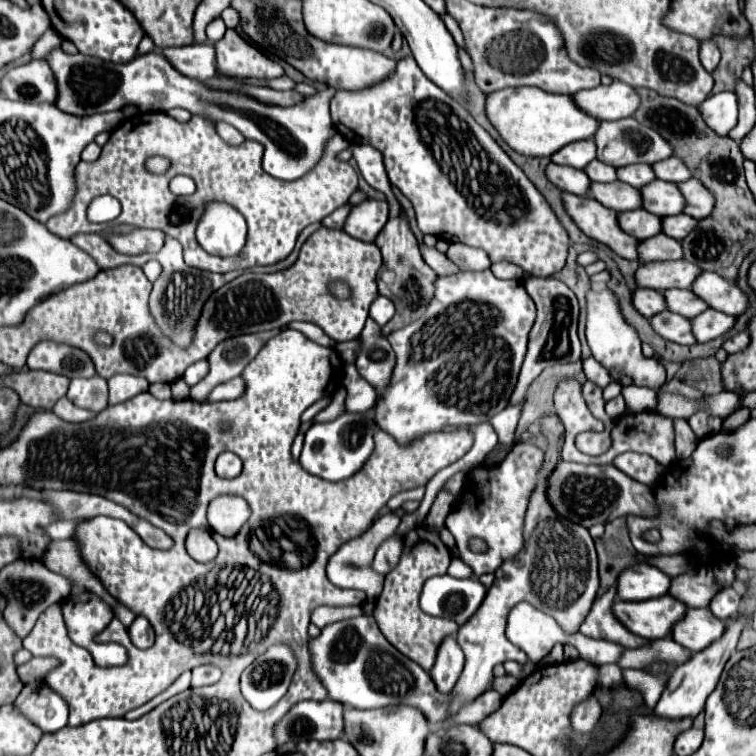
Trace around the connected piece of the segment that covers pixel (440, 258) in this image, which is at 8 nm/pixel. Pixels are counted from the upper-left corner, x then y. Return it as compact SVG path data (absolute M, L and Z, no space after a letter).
M419 243L419 249L421 249L421 255L423 255L423 261L437 273L437 275L449 275L449 259L439 253L435 247L427 247L425 243Z

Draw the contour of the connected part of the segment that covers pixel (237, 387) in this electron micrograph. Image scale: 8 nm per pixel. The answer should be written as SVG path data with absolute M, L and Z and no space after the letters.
M235 377L235 379L231 379L231 381L227 381L227 383L221 383L221 385L217 385L213 391L211 391L211 395L209 395L209 401L231 401L231 399L237 399L237 397L241 397L245 391L245 385L243 385L245 381L241 379L241 377Z

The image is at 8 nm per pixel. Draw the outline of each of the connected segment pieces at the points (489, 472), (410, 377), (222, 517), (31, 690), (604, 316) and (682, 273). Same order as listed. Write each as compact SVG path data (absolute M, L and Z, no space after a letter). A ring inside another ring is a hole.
M533 443L517 445L499 465L479 465L467 473L463 495L445 519L445 527L457 541L459 557L473 569L473 577L495 573L495 569L509 557L515 557L523 547L523 517L527 501L533 493L543 451ZM481 537L487 541L487 553L473 553L469 539Z
M491 269L439 277L427 313L419 321L387 335L395 351L395 367L389 385L379 393L373 405L377 427L389 433L399 445L409 445L447 425L477 425L489 421L509 403L527 351L527 335L533 321L535 303L527 295L523 281L501 281Z
M221 495L209 503L207 521L211 529L223 537L233 537L249 519L251 509L243 497Z
M25 685L15 701L17 709L45 733L55 733L67 725L69 705L49 685Z
M591 289L587 295L587 343L591 347L593 357L609 371L609 375L621 385L639 385L659 391L665 383L665 367L641 353L641 339L637 331L625 323L619 313L617 301L607 289Z
M685 259L679 261L651 261L643 263L635 271L637 287L647 287L655 291L663 289L691 289L691 281L701 273L697 265L691 265Z

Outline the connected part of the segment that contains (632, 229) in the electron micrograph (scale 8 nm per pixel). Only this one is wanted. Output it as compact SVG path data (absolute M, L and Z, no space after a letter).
M645 209L623 211L623 213L619 213L619 227L625 233L643 241L647 237L661 233L661 217L655 217L653 213L647 213Z

